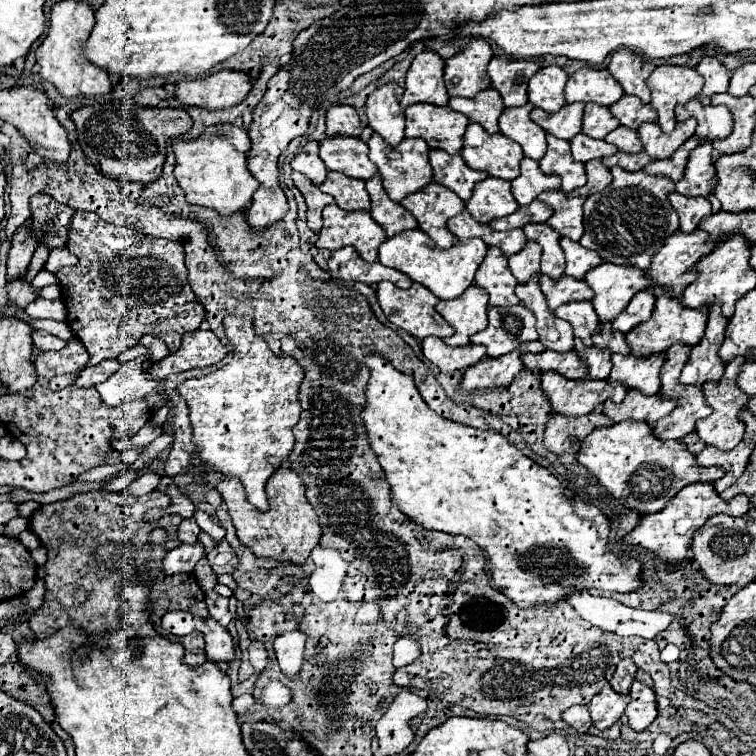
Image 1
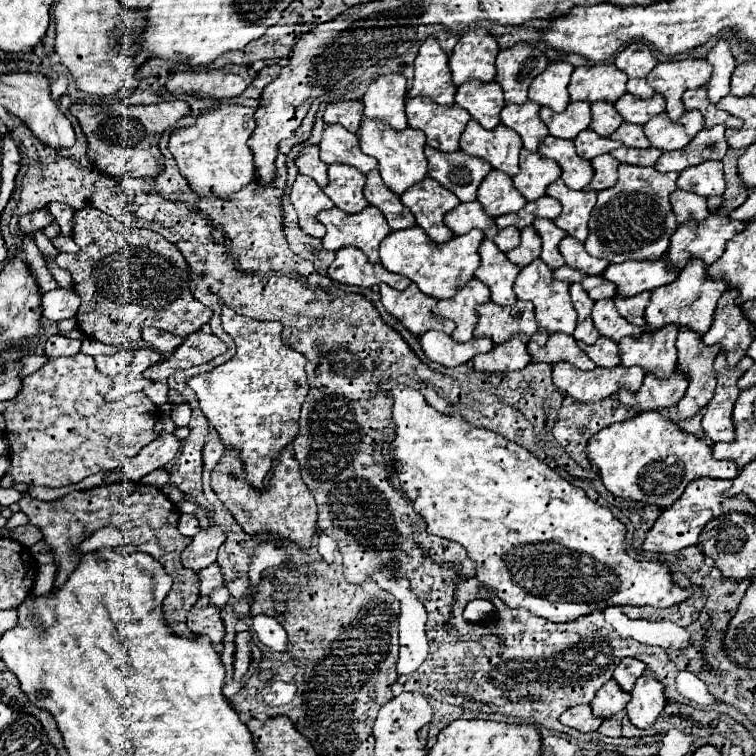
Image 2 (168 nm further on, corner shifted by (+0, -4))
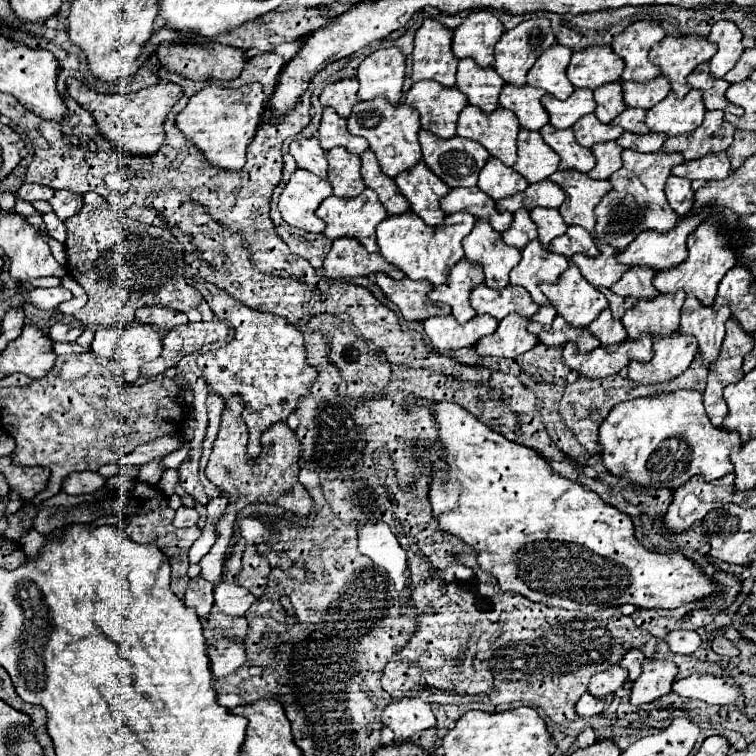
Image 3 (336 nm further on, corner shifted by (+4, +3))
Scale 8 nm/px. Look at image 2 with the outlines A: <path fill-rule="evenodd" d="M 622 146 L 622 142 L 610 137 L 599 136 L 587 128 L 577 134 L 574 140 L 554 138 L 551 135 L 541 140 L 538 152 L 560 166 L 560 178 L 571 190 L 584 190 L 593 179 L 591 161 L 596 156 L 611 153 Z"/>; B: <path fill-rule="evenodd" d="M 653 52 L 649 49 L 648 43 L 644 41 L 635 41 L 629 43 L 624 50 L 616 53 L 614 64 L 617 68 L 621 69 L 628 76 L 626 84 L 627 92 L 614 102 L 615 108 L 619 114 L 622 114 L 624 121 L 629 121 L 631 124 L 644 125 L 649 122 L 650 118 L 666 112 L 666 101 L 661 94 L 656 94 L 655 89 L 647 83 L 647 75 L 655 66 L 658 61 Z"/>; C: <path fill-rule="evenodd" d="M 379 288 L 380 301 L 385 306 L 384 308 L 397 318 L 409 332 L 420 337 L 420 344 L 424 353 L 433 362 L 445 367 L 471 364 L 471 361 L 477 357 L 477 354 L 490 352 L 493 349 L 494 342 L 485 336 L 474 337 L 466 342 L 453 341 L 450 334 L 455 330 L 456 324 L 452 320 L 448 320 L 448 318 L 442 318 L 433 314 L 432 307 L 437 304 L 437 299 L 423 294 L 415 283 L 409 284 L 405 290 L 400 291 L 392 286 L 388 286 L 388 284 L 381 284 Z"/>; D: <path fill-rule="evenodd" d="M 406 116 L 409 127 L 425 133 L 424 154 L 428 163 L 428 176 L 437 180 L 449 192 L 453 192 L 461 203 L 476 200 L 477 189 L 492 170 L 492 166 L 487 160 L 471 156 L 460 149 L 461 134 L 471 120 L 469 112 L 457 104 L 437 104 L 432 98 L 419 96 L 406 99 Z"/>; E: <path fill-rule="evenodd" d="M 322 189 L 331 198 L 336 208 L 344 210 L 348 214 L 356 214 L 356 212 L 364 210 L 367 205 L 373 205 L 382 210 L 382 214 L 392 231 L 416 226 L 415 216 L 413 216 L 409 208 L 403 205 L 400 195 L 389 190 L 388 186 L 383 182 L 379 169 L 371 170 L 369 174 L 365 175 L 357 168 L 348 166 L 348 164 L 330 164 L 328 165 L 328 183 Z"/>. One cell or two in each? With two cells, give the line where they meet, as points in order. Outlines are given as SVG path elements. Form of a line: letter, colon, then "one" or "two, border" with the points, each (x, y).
A: two, border (574, 140), (573, 143), (576, 151), (582, 157), (589, 160)
B: two, border (627, 92), (641, 98), (648, 98), (655, 94)
C: two, border (449, 334), (437, 329), (429, 329), (419, 336)
D: two, border (426, 145), (428, 144), (441, 151), (448, 152), (459, 149)
E: two, border (366, 175), (362, 193), (369, 204)

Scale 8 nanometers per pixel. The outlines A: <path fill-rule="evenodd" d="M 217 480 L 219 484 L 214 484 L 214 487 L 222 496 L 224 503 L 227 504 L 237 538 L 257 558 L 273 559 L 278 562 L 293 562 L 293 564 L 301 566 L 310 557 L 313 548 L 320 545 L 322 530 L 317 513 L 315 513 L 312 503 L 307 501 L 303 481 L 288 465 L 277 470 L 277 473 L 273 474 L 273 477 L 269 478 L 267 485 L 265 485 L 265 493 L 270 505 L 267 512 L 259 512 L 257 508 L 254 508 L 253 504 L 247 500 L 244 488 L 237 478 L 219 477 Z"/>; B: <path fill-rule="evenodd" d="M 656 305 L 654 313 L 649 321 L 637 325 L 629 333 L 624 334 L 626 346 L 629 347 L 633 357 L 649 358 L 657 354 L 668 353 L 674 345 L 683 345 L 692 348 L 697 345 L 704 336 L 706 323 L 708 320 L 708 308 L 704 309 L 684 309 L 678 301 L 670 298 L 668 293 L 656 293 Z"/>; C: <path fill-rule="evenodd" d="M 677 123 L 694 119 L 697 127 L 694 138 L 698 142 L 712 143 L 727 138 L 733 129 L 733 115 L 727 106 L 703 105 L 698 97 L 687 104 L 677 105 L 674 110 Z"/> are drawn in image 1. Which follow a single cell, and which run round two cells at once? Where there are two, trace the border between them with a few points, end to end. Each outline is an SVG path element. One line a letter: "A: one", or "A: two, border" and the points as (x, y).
A: one
B: one
C: one

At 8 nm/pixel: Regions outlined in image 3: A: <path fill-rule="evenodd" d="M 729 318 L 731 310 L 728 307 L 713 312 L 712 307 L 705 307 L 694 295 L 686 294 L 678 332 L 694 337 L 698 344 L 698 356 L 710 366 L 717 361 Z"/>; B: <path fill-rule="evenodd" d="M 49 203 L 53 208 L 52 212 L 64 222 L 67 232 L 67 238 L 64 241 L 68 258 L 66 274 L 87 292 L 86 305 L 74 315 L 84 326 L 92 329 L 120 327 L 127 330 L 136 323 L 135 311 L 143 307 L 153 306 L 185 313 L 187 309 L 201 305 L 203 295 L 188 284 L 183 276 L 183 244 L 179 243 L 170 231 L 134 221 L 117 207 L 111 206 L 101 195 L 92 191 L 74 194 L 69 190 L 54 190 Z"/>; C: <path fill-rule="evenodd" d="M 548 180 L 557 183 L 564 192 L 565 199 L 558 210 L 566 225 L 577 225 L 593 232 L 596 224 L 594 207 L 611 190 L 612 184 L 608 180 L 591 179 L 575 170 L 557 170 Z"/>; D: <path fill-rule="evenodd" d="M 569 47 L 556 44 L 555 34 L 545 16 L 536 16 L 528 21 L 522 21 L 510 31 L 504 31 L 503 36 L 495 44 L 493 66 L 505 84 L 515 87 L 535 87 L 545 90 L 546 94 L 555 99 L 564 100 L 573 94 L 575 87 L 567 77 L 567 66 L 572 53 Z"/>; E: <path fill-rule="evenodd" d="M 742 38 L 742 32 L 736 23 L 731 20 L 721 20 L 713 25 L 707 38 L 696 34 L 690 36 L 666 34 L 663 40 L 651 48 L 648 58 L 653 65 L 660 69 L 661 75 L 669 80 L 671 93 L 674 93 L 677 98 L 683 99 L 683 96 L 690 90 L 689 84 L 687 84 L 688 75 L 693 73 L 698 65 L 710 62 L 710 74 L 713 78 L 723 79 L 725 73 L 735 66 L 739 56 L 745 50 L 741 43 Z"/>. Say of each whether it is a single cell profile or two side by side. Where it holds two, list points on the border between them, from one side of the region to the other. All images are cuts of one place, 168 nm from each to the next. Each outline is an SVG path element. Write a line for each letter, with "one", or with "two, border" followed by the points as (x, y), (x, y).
A: one
B: two, border (82, 194), (82, 205), (64, 222)
C: one
D: two, border (555, 44), (553, 43), (549, 46), (528, 69), (525, 75), (526, 83)
E: two, border (705, 38), (715, 46), (710, 62)

